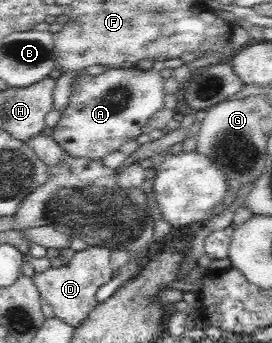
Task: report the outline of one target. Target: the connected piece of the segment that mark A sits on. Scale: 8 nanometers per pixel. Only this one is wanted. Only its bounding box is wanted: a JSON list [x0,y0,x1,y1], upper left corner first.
[52,66,166,160]

